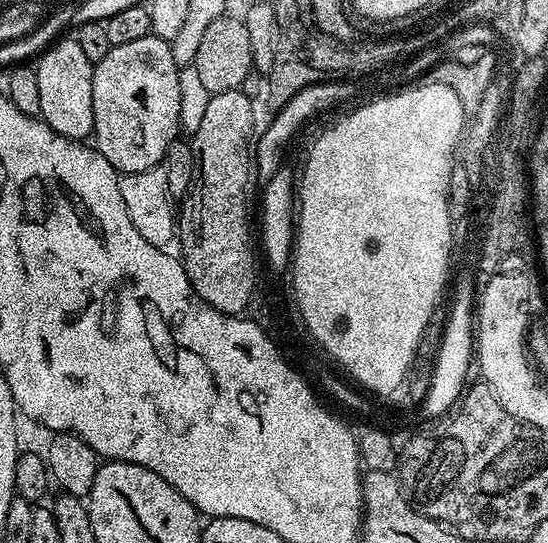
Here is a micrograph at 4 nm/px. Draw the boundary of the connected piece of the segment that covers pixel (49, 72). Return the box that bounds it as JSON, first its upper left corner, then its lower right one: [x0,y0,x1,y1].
[35,36,94,140]

